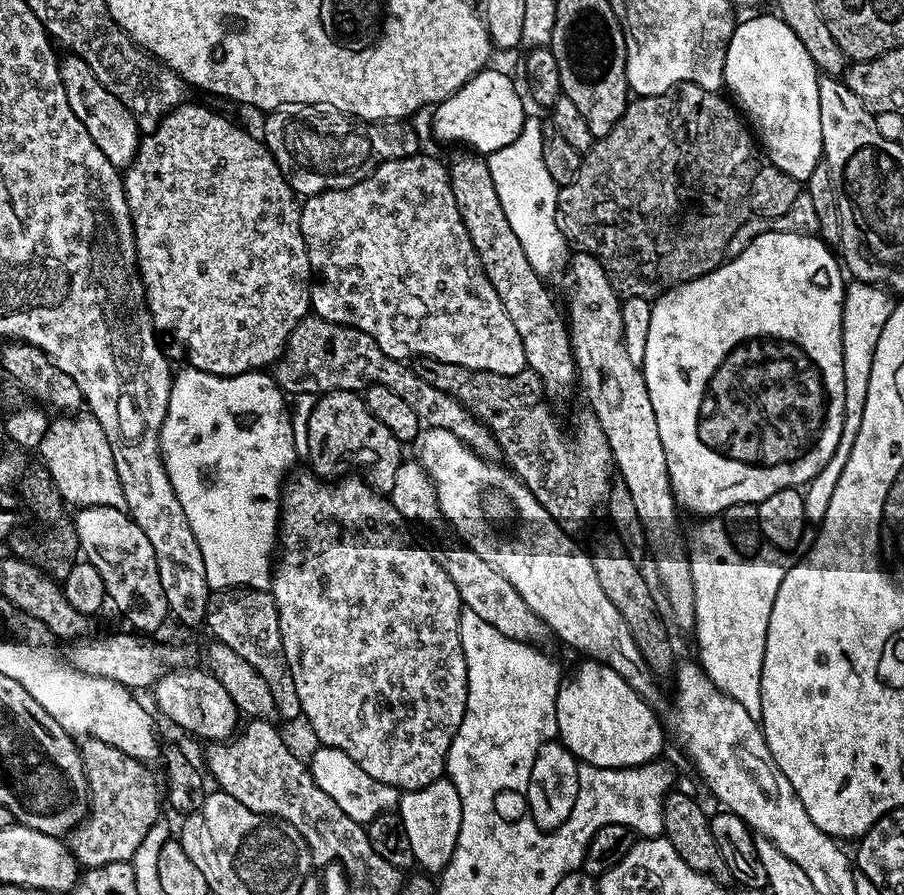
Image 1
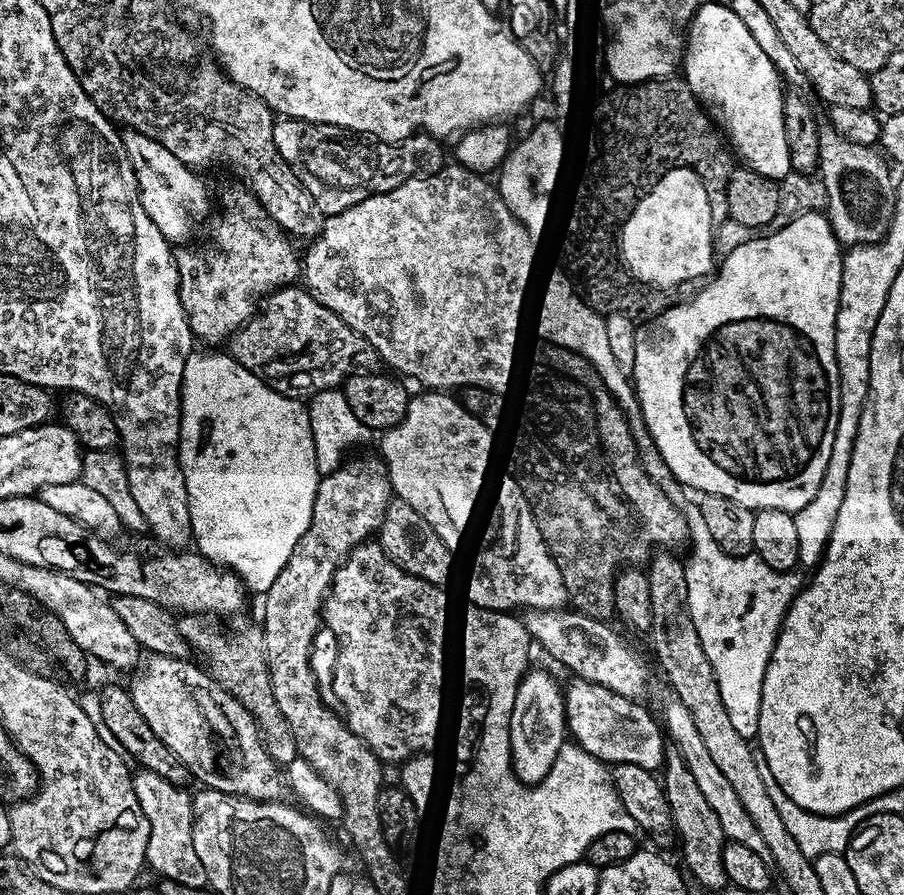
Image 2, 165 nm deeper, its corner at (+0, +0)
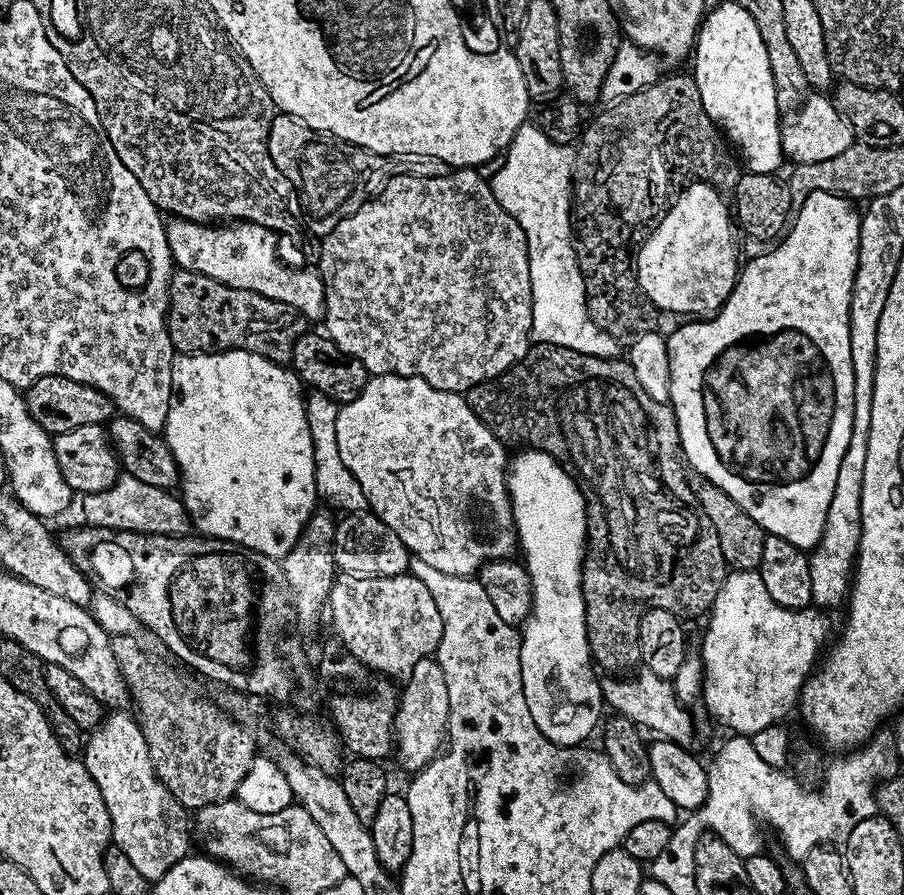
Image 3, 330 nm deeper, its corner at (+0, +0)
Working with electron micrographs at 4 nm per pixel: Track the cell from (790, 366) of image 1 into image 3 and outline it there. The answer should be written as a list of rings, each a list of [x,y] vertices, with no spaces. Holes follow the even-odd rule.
[[[815,192],[806,198],[806,202],[795,213],[794,219],[791,221],[790,227],[783,233],[781,242],[777,248],[772,248],[769,252],[764,252],[761,256],[756,256],[748,265],[739,269],[736,277],[736,285],[732,287],[732,292],[728,296],[728,301],[724,303],[719,312],[710,320],[697,320],[694,324],[685,324],[678,330],[667,333],[668,354],[670,360],[670,407],[674,415],[676,415],[676,433],[680,435],[679,449],[683,459],[686,461],[687,467],[691,469],[695,475],[704,476],[710,482],[714,482],[714,486],[718,486],[722,490],[726,490],[726,494],[730,494],[730,498],[734,498],[734,502],[738,502],[738,506],[742,506],[742,510],[746,510],[746,514],[750,514],[750,518],[754,518],[754,522],[758,522],[764,528],[765,533],[769,536],[777,536],[783,540],[789,540],[794,546],[811,550],[822,538],[822,530],[826,526],[826,510],[830,510],[830,498],[834,498],[834,481],[838,478],[838,466],[842,466],[842,454],[846,454],[846,446],[850,446],[850,434],[852,433],[852,415],[854,414],[854,366],[850,358],[850,326],[848,325],[848,315],[850,314],[850,298],[852,297],[852,283],[856,277],[856,267],[858,266],[858,254],[860,253],[860,218],[861,213],[855,212],[853,201],[847,196],[839,196],[838,194],[830,194],[829,192]]]

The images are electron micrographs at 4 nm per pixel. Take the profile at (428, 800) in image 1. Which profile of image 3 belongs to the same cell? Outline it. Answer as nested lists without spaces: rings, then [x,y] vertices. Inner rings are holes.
[[[429,658],[414,665],[410,670],[407,680],[403,681],[402,691],[398,696],[396,705],[396,717],[392,723],[394,733],[394,757],[408,774],[415,774],[435,760],[440,755],[446,744],[448,735],[448,715],[450,714],[450,698],[446,690],[446,677],[442,674],[442,666],[435,660]]]

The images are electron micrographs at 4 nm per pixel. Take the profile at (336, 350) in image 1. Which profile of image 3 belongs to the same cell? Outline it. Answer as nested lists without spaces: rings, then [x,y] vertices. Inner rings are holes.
[[[176,270],[168,287],[168,333],[173,349],[180,354],[228,352],[231,348],[253,352],[287,365],[299,336],[309,331],[309,321],[294,306],[274,302],[250,290],[238,290],[206,274]]]

